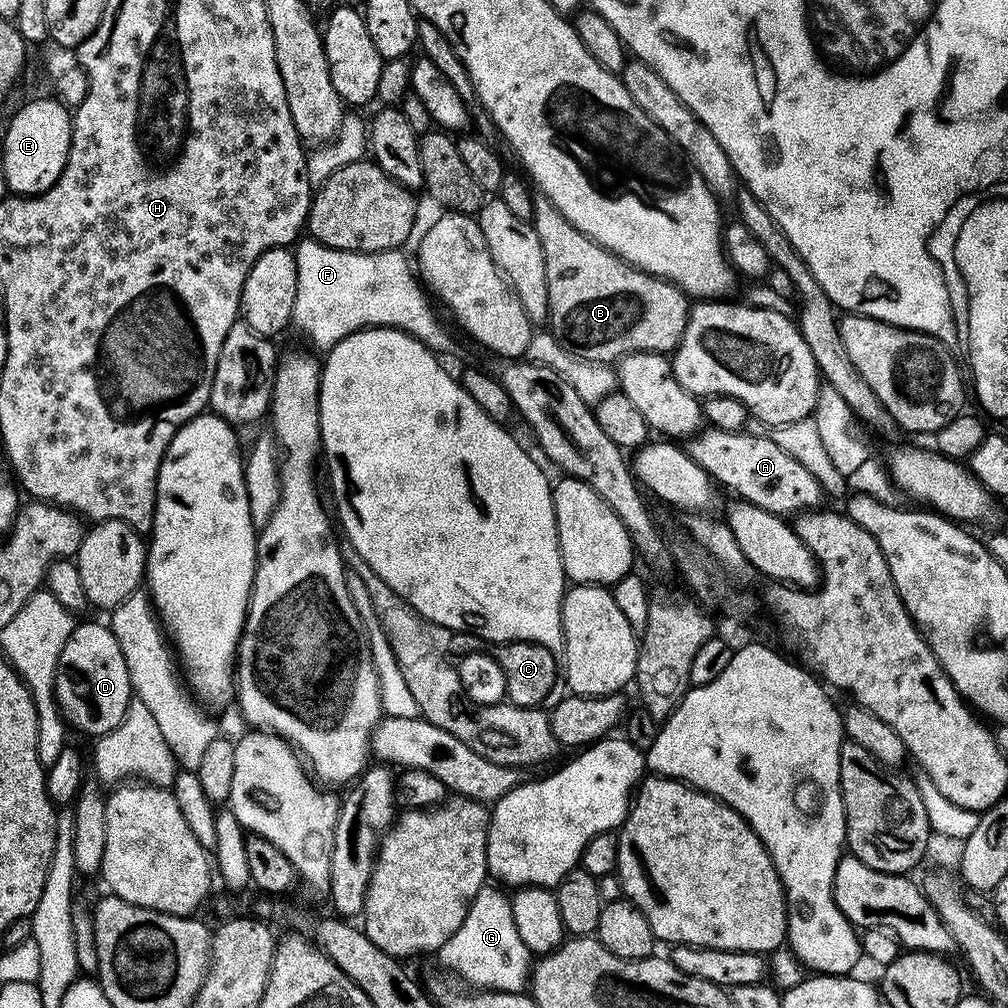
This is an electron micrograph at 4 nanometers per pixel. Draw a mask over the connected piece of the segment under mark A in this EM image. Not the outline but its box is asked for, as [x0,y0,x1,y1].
[686,426,822,518]

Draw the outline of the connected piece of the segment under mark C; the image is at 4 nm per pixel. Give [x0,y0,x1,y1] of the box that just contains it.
[446,632,560,708]

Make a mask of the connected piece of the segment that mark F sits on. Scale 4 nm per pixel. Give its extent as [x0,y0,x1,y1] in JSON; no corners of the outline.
[292,238,455,357]

